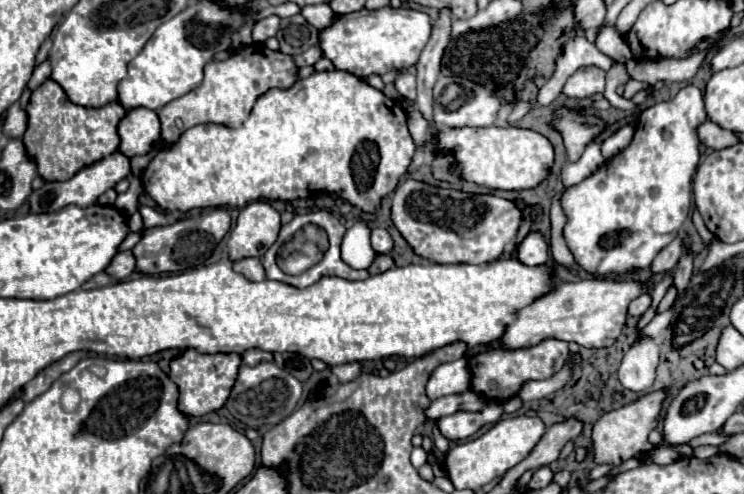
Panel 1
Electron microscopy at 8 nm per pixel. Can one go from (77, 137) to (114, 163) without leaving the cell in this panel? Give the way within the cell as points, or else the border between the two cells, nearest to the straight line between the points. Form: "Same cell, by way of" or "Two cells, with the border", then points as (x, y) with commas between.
Two cells, with the border (44, 181), (71, 180), (75, 174), (79, 173), (79, 170), (106, 158), (109, 154), (115, 153), (119, 149)

